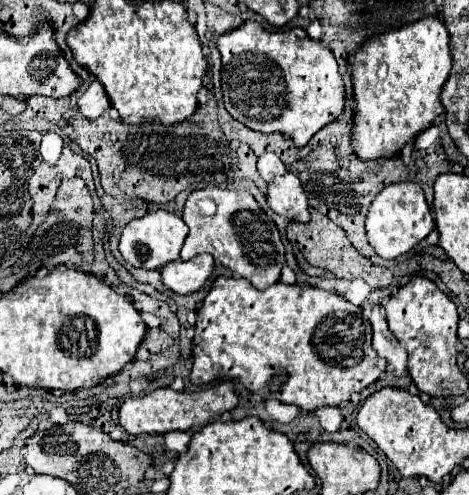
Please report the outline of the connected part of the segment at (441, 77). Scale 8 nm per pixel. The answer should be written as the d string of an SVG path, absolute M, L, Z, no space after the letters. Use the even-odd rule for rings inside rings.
M424 17L402 29L376 35L358 49L354 57L354 69L352 69L356 111L352 117L350 137L352 137L354 153L362 161L398 155L408 141L414 141L424 129L428 129L434 123L438 115L444 113L444 107L440 103L440 91L452 67L452 55L448 49L448 41L450 41L450 35L444 23L438 17Z

